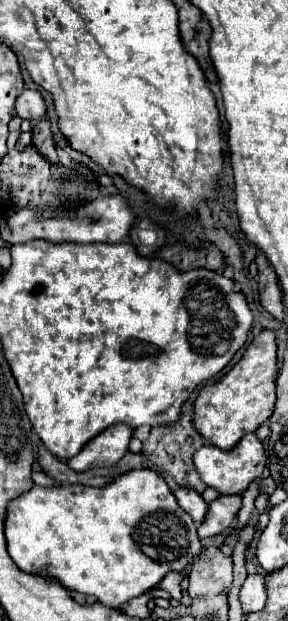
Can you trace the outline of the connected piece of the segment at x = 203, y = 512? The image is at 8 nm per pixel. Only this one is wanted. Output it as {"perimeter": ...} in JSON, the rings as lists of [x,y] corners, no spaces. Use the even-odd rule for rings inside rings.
{"perimeter":[[[179,489],[175,491],[177,503],[193,517],[195,523],[203,523],[207,517],[207,503],[203,501],[203,497],[199,493],[195,493],[193,489]]]}

